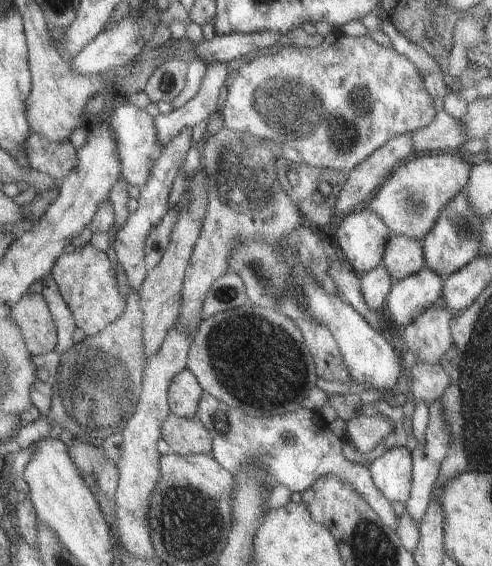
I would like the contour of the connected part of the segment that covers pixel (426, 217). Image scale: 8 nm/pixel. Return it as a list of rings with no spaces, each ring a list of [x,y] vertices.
[[[439,152],[412,155],[395,170],[369,199],[365,210],[373,212],[389,228],[389,236],[407,236],[422,240],[433,228],[441,210],[467,184],[473,164],[469,155]]]

